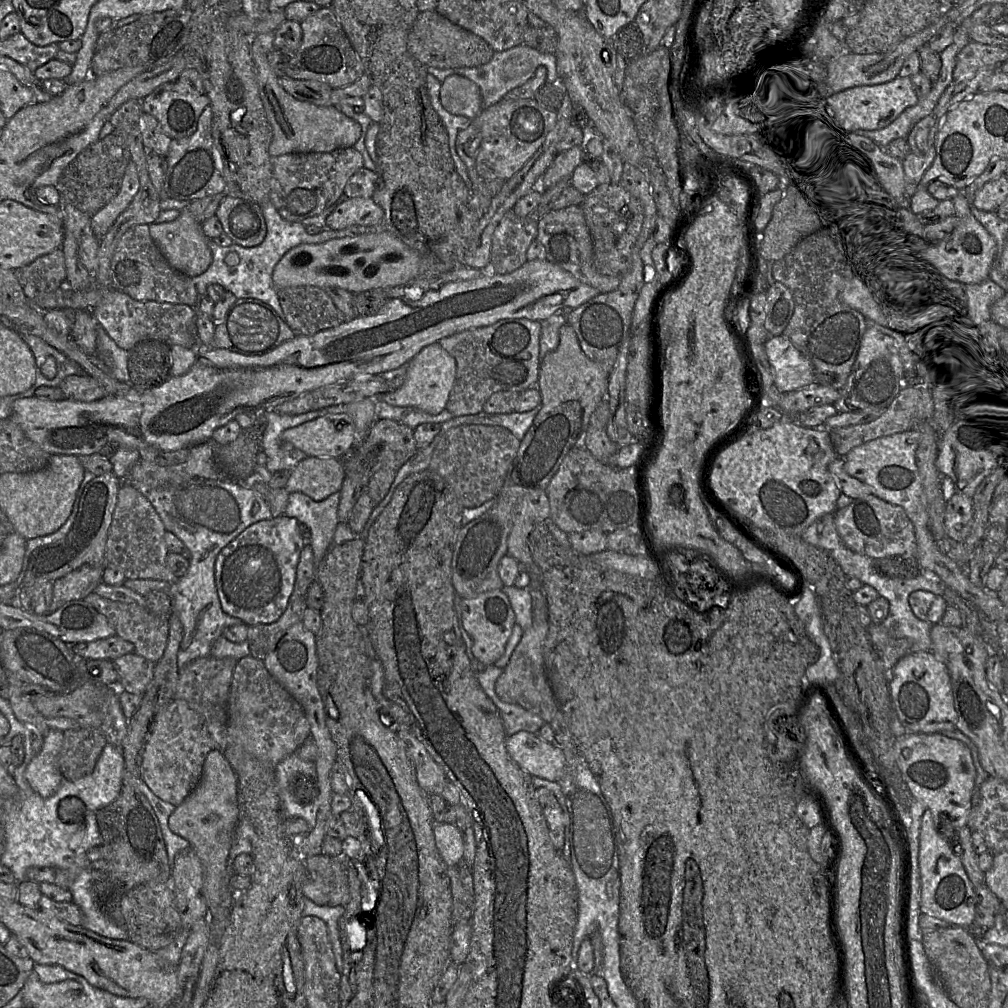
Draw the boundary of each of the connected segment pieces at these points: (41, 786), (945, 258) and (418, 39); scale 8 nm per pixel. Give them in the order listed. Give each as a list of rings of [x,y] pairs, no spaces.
[[[50,729],[43,735],[40,752],[30,761],[25,778],[30,787],[43,798],[56,793],[63,775],[58,767],[58,755],[64,741],[63,731]]]
[[[964,194],[953,198],[955,214],[960,218],[959,224],[946,237],[932,238],[927,249],[928,257],[946,273],[962,280],[983,280],[989,273],[996,258],[996,241],[987,229],[971,212],[971,202]]]
[[[435,10],[420,12],[407,41],[411,55],[427,68],[479,67],[492,59],[495,51],[481,37],[452,23]]]

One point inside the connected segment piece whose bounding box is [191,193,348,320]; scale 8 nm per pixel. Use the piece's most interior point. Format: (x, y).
(251, 278)

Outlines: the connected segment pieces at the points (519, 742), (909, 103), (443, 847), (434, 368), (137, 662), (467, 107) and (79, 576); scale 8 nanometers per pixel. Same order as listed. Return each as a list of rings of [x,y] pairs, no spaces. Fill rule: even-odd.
[[[520,731],[507,737],[506,748],[513,761],[531,777],[541,778],[550,782],[559,782],[564,776],[567,762],[563,750],[541,739],[538,734]]]
[[[898,76],[892,81],[857,86],[837,95],[829,95],[823,105],[821,121],[830,129],[844,131],[878,131],[889,126],[904,110],[915,106],[918,97],[911,77]]]
[[[435,821],[434,836],[439,854],[448,867],[463,862],[463,838],[456,825]]]
[[[438,342],[427,345],[408,362],[404,383],[397,389],[380,396],[387,404],[414,407],[430,414],[446,409],[456,378],[456,361]]]
[[[135,653],[118,657],[113,663],[119,675],[117,689],[144,695],[153,679],[155,663]]]
[[[451,75],[440,88],[440,102],[449,113],[474,119],[482,111],[482,94],[473,81]]]
[[[84,565],[53,582],[53,598],[49,613],[57,611],[65,603],[83,600],[101,583],[104,567]]]

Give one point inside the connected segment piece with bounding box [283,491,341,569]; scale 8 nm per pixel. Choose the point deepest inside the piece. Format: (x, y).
(321, 517)

